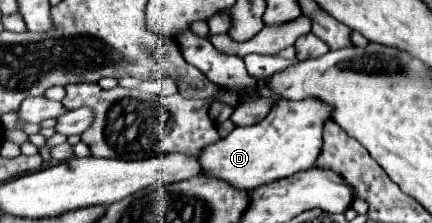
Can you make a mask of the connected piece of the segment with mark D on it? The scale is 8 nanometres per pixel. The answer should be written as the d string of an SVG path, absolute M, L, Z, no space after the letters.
M315 97L301 101L279 99L261 123L235 127L225 139L203 149L199 161L203 161L205 175L215 175L237 189L257 189L259 185L315 167L323 147L323 125L331 115L333 107Z

